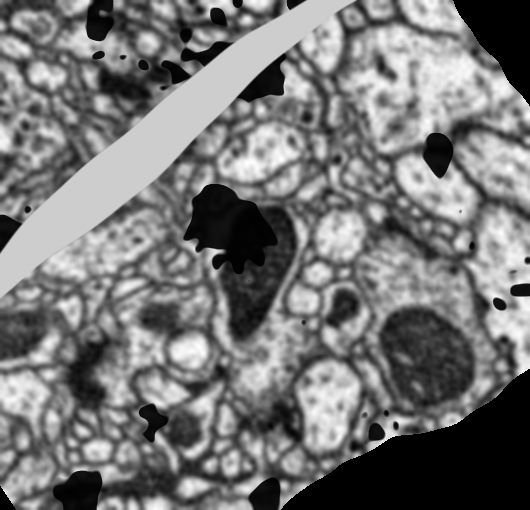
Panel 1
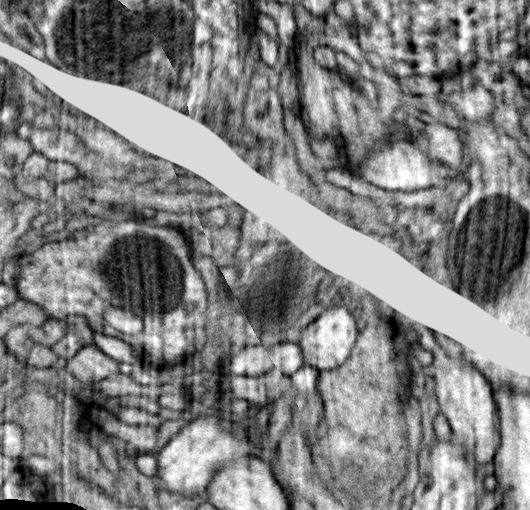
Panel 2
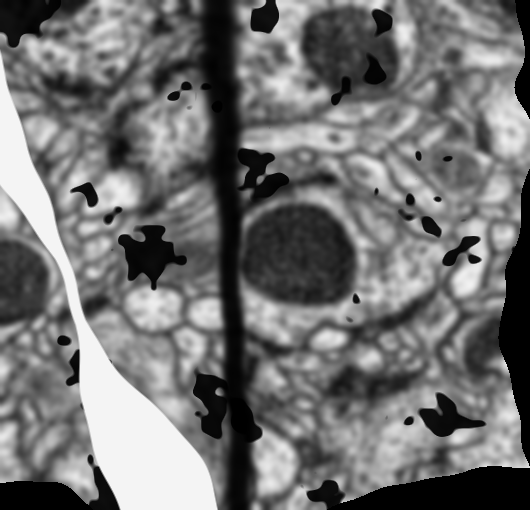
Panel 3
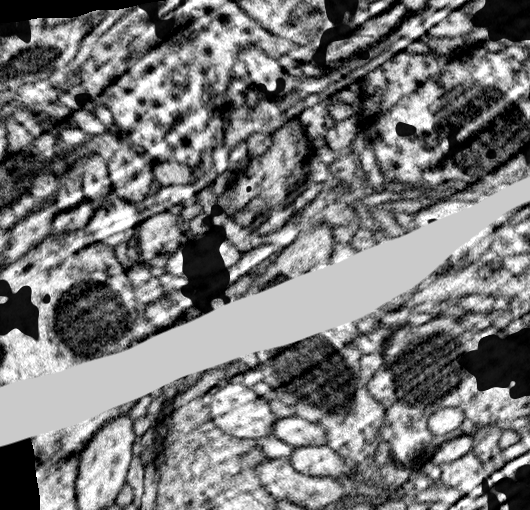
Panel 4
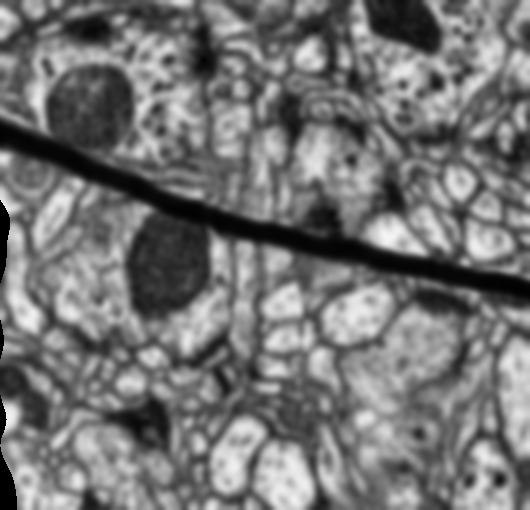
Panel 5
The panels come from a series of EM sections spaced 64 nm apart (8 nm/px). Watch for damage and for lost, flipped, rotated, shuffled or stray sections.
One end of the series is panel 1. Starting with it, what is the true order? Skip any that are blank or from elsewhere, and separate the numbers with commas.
1, 4, 2, 5, 3

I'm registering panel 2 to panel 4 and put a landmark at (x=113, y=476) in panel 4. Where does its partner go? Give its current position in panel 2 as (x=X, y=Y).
(x=452, y=403)

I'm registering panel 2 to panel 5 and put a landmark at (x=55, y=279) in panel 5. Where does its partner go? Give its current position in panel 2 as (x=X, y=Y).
(x=19, y=269)

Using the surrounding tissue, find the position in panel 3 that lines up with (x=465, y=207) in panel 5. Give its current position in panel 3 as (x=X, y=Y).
(x=42, y=153)

